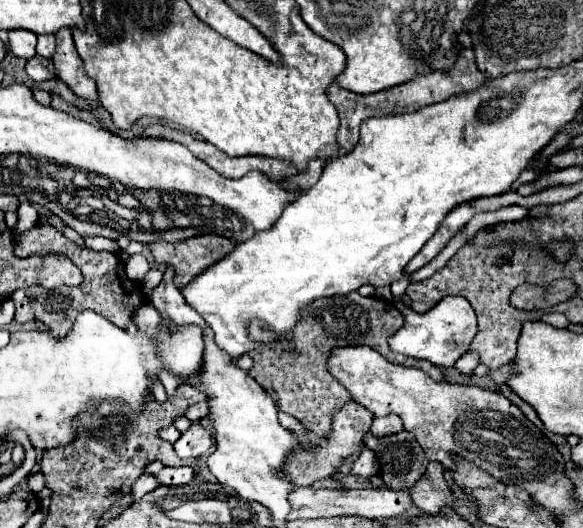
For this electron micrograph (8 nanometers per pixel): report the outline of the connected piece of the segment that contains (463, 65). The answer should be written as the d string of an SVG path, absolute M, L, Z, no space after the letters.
M464 48L458 54L458 60L454 64L452 70L446 72L430 72L426 76L416 76L414 80L400 84L396 88L388 88L384 92L376 92L370 96L360 96L354 92L348 92L344 88L340 88L338 84L332 84L332 88L328 88L328 98L330 102L336 106L336 110L340 112L340 134L338 134L338 144L344 150L352 150L358 142L358 132L360 132L360 124L366 118L374 118L374 116L392 116L392 114L406 114L406 112L416 112L418 108L436 104L436 102L444 102L452 96L458 94L466 94L472 92L480 86L484 86L488 82L488 76L484 76L484 72L480 72L480 68L476 66L476 58L474 52Z

